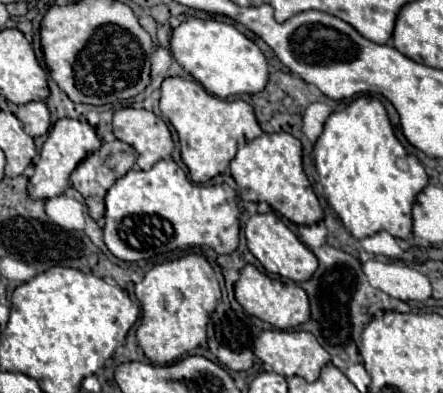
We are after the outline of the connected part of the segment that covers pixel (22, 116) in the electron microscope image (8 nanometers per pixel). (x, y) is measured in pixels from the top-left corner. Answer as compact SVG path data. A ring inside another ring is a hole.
M28 102L28 104L18 106L16 118L22 122L24 130L32 138L46 134L50 128L50 110L46 102Z

